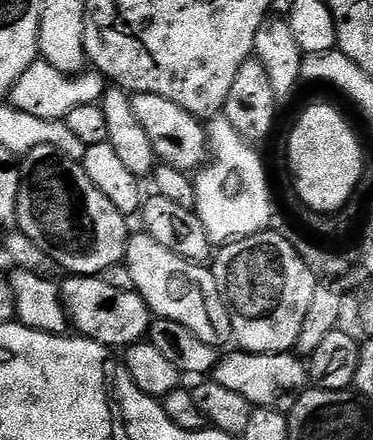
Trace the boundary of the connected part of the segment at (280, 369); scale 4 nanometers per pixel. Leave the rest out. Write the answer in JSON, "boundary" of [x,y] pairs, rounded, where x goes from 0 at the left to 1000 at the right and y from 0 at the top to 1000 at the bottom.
{"boundary":[[[646,795],[625,798],[609,798],[587,816],[568,848],[571,864],[611,886],[633,886],[633,895],[654,895],[654,905],[665,905],[665,914],[681,927],[727,927],[777,939],[783,923],[794,923],[799,902],[823,889],[823,830],[796,807],[777,800],[686,805]]]}

